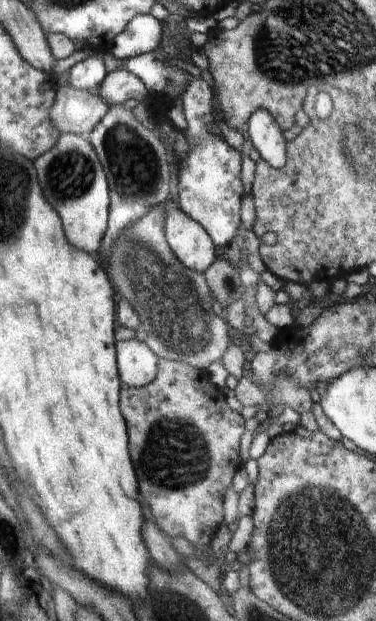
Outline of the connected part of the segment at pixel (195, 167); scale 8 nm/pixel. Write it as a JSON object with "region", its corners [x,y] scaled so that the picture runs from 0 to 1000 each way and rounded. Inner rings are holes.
{"region":[[[519,113],[495,114],[500,138],[484,150],[487,182],[495,208],[487,209],[500,225],[503,243],[479,261],[473,283],[473,329],[516,357],[527,357],[559,378],[580,404],[622,386],[644,367],[638,353],[638,325],[646,300],[638,288],[644,246],[569,219],[559,209],[569,198],[564,190],[566,148],[559,138]]]}

